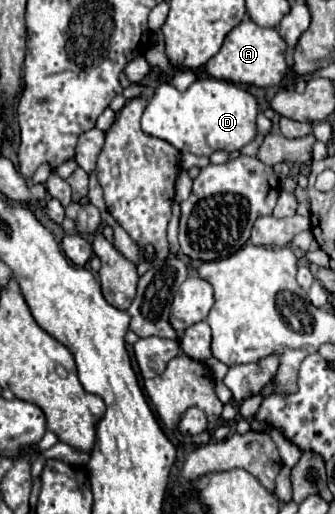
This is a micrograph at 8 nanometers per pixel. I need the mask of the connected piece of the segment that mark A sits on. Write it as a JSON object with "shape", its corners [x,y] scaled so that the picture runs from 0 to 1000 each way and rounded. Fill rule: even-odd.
{"shape":[[[746,35],[722,39],[669,78],[651,109],[633,109],[609,125],[609,140],[627,152],[693,163],[758,163],[776,171],[824,167],[854,148],[854,82],[818,54],[776,54]]]}

